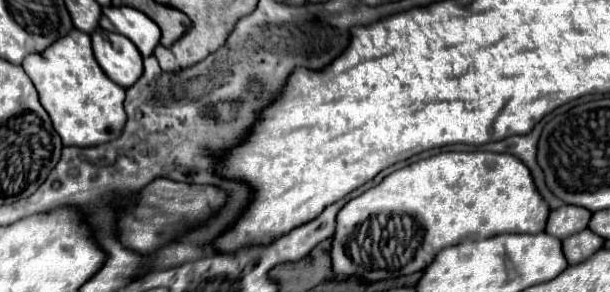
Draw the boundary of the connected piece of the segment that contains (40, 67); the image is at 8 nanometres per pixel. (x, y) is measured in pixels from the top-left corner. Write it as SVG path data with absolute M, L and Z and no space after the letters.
M73 29L43 53L25 57L23 69L35 83L39 101L49 113L55 131L61 135L63 145L101 145L115 141L123 133L127 121L127 113L123 111L125 89L111 81L99 67L87 33Z

